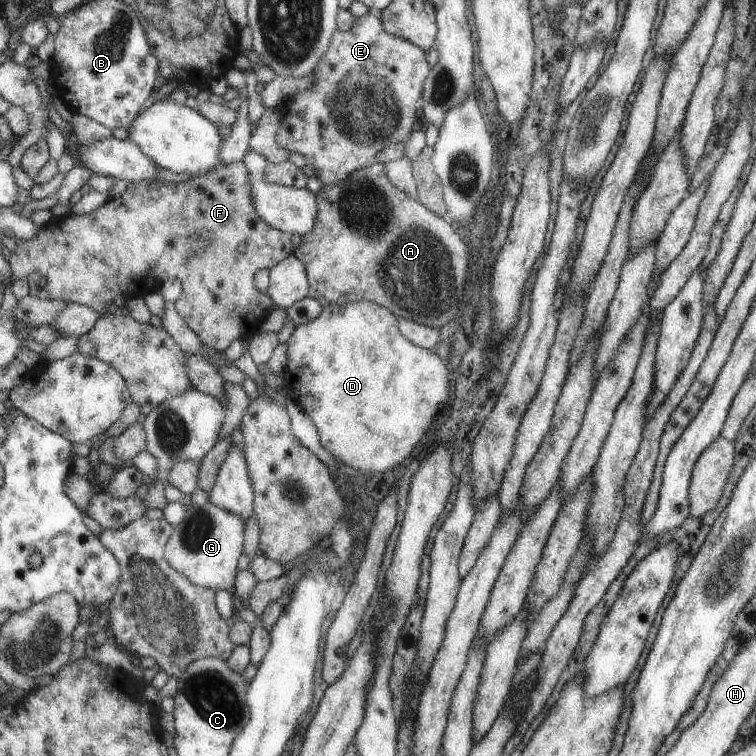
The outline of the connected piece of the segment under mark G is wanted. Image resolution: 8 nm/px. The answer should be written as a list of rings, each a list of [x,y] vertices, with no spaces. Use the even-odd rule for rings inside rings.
[[[210,502],[201,508],[191,504],[186,508],[184,520],[174,527],[174,533],[166,545],[166,560],[179,574],[193,586],[225,590],[235,590],[238,574],[238,559],[243,554],[245,522],[241,517],[221,510]]]

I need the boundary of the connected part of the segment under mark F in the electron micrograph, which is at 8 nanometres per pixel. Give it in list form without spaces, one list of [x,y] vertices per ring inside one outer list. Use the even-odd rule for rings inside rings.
[[[236,162],[235,164],[224,167],[223,165],[217,165],[215,169],[210,170],[207,175],[196,175],[192,179],[186,182],[177,183],[159,183],[158,181],[133,181],[124,190],[120,196],[108,199],[107,203],[99,207],[97,210],[90,214],[83,216],[76,216],[76,214],[70,214],[62,219],[53,219],[50,223],[41,228],[39,236],[35,240],[20,241],[18,242],[18,249],[13,254],[13,258],[9,261],[13,269],[13,278],[29,281],[31,285],[31,296],[40,299],[62,300],[70,303],[81,303],[91,308],[94,308],[96,312],[105,315],[108,310],[108,304],[113,304],[112,300],[116,298],[116,294],[123,296],[130,296],[136,294],[140,296],[140,288],[142,288],[142,278],[144,282],[148,284],[156,284],[158,278],[176,278],[182,286],[182,295],[175,303],[175,310],[178,315],[186,322],[186,325],[198,334],[198,337],[202,340],[202,343],[206,347],[210,347],[216,351],[225,352],[227,347],[235,340],[239,338],[249,339],[254,337],[261,330],[261,325],[267,316],[275,309],[275,302],[267,292],[261,292],[254,285],[254,274],[259,269],[272,269],[274,266],[279,265],[280,261],[284,261],[289,255],[292,255],[292,236],[286,232],[280,232],[280,230],[270,227],[259,212],[256,211],[255,202],[253,201],[253,194],[251,193],[251,186],[248,182],[251,180],[249,171],[243,162]],[[193,230],[206,230],[211,237],[211,243],[209,247],[197,253],[191,251],[189,247]],[[40,278],[46,278],[47,284],[42,288],[40,286]]]

